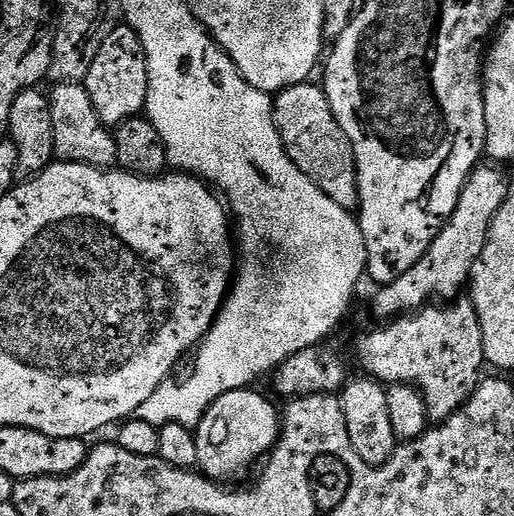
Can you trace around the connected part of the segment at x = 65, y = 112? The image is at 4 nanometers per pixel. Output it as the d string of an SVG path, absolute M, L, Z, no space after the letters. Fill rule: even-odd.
M81 83L53 85L54 92L49 93L52 106L52 138L54 139L54 155L62 162L91 164L94 168L110 170L118 163L116 142L113 131L96 114L96 106L92 106L92 98Z

